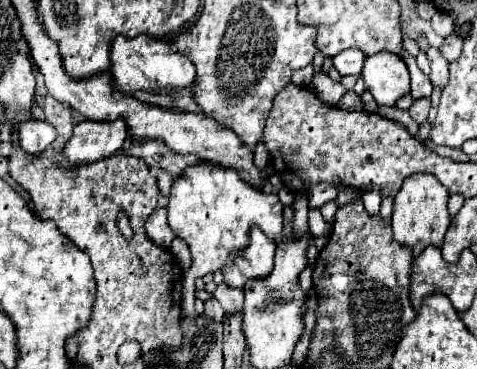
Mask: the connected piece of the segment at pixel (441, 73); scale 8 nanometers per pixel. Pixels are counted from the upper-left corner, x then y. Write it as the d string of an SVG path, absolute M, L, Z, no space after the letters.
M429 48L427 58L431 62L431 82L433 82L433 86L445 88L447 76L449 76L449 68L447 68L449 62L441 56L441 52L437 48Z

